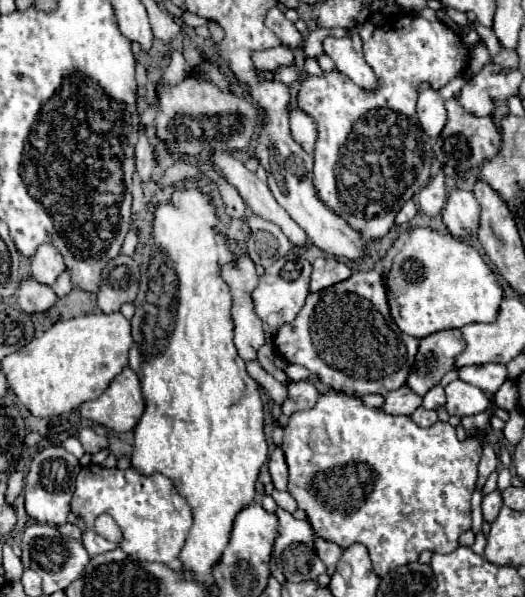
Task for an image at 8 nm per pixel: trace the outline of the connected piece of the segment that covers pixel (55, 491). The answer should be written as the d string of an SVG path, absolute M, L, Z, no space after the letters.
M48 445L48 447L42 447L38 453L34 453L26 475L26 485L24 485L26 513L38 523L46 523L46 525L66 523L78 473L80 473L78 459L60 445Z

